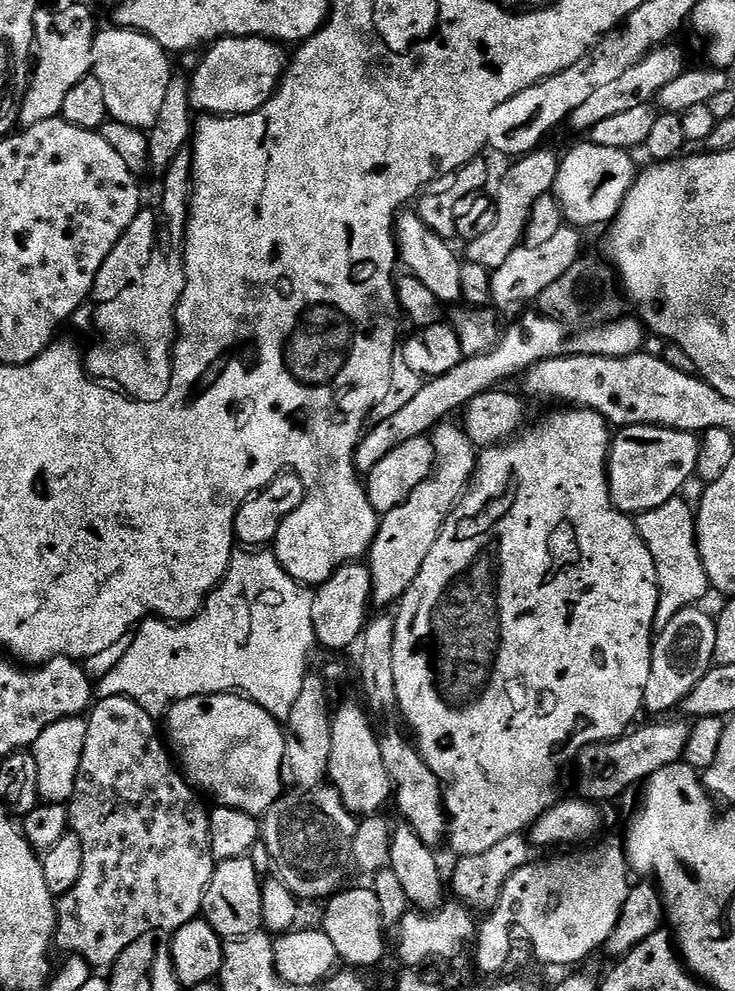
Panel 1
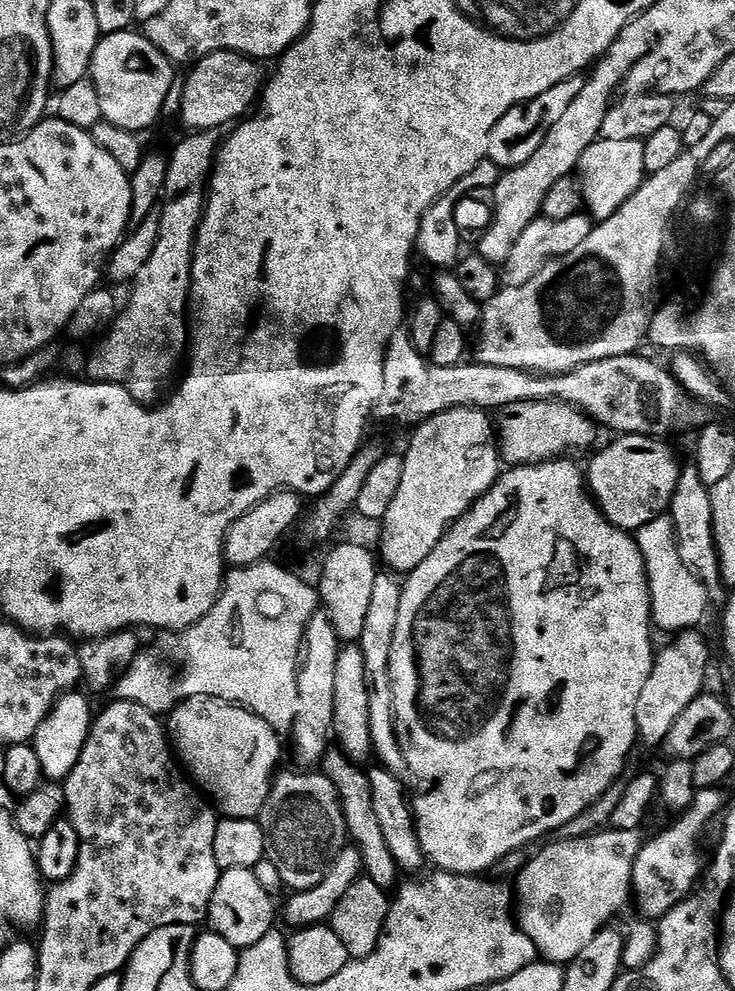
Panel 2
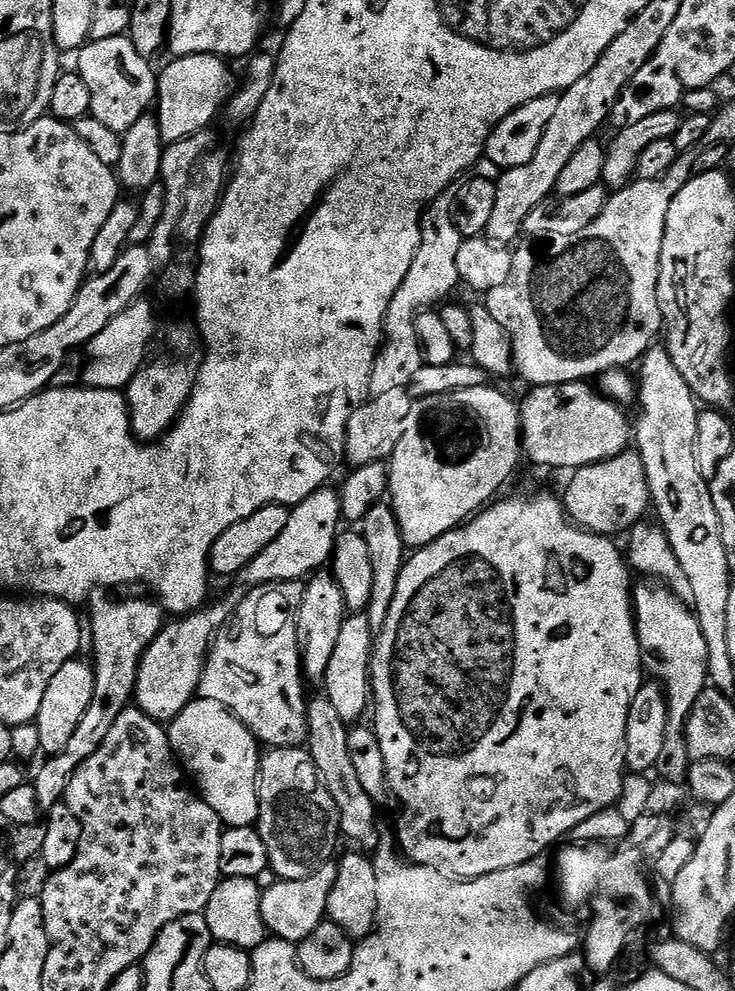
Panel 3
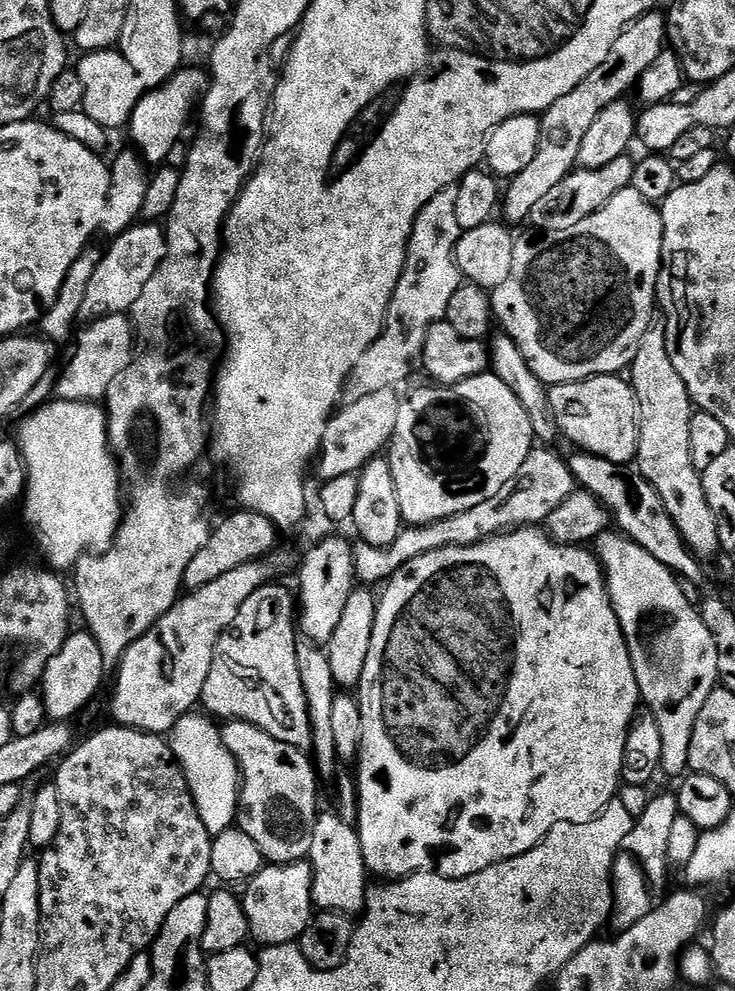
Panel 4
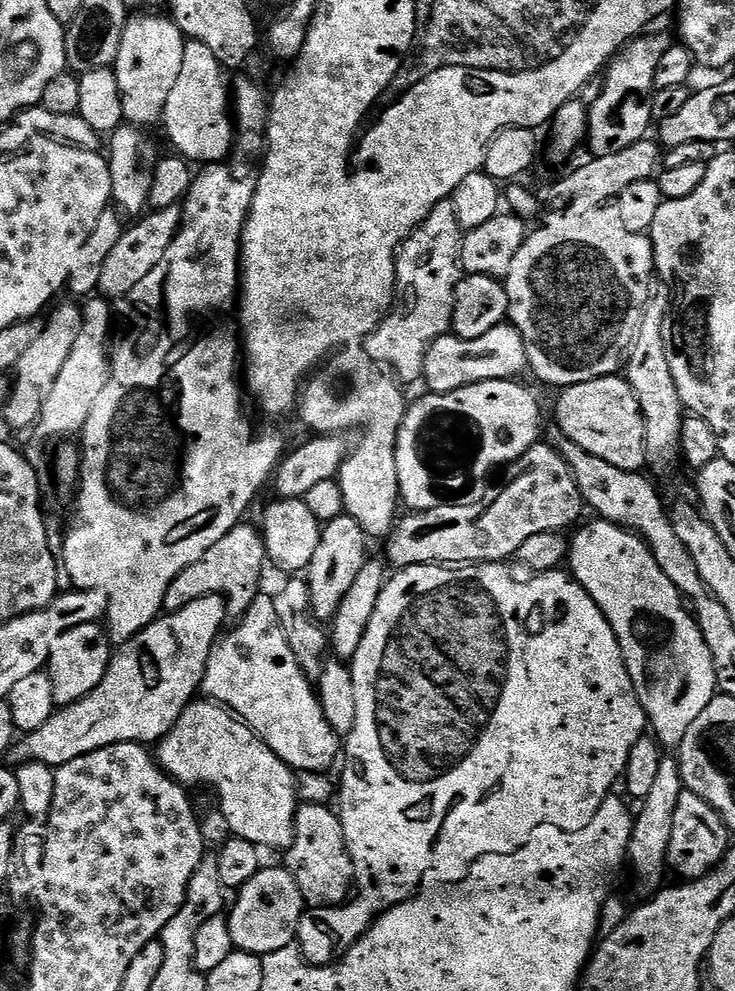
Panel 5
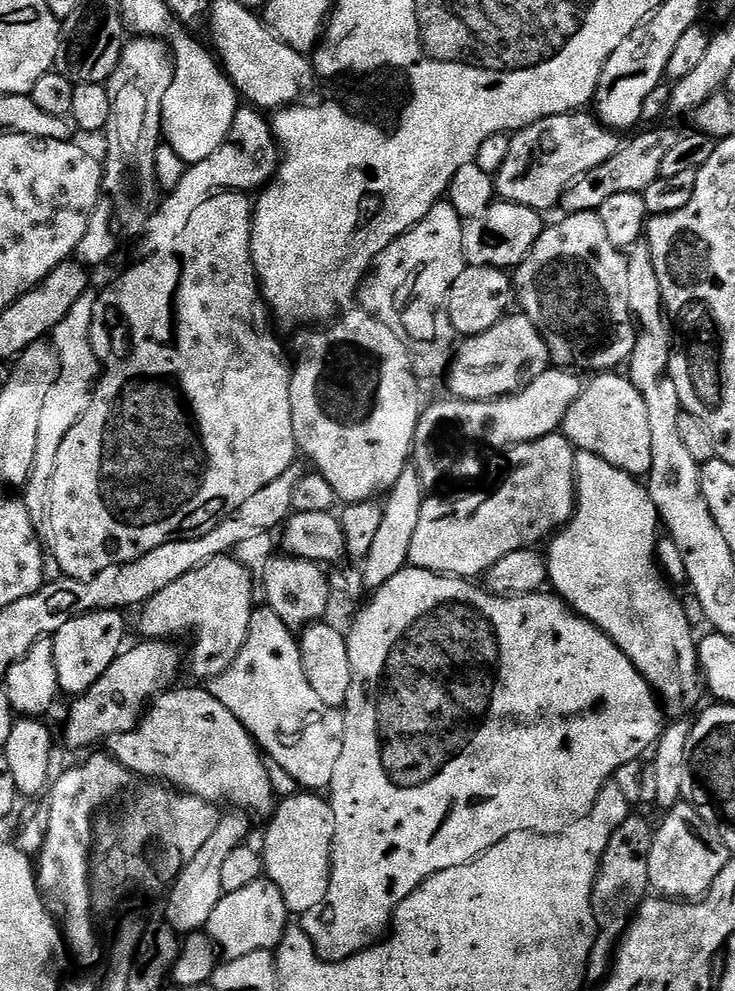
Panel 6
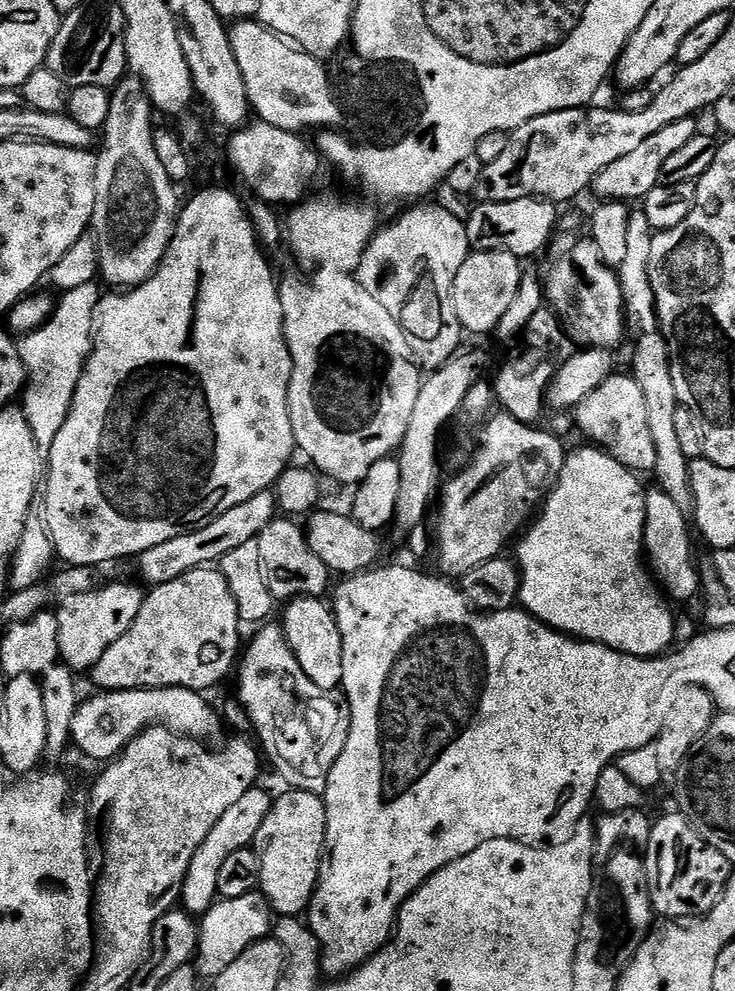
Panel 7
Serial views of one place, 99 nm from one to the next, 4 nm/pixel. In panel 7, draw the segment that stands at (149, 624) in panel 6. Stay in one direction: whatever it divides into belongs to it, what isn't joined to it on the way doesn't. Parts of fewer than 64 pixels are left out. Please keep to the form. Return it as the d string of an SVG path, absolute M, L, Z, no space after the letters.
M212 566L195 568L174 578L174 582L162 582L147 589L138 618L134 618L130 630L126 630L126 634L122 634L122 638L102 654L102 658L98 658L90 677L97 689L105 692L125 692L135 688L189 688L204 694L207 688L222 683L231 668L233 671L242 652L240 629L238 606L223 573Z

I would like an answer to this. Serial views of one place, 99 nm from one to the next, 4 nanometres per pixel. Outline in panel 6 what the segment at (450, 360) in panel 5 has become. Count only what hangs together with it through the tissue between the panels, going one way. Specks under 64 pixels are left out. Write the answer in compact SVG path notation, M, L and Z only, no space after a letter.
M505 314L490 330L477 336L465 336L455 345L452 363L446 369L448 388L457 400L497 400L500 396L509 396L518 388L524 387L534 378L538 378L550 367L548 347L542 334L530 322L530 318L523 314Z

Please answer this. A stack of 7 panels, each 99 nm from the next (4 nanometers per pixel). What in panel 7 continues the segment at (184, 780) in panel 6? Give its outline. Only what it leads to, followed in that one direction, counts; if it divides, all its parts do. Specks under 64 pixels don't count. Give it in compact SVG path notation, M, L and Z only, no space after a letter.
M135 688L125 692L101 691L81 703L73 714L71 743L92 760L111 762L149 726L163 726L177 736L204 738L220 728L216 712L201 693L189 688Z

